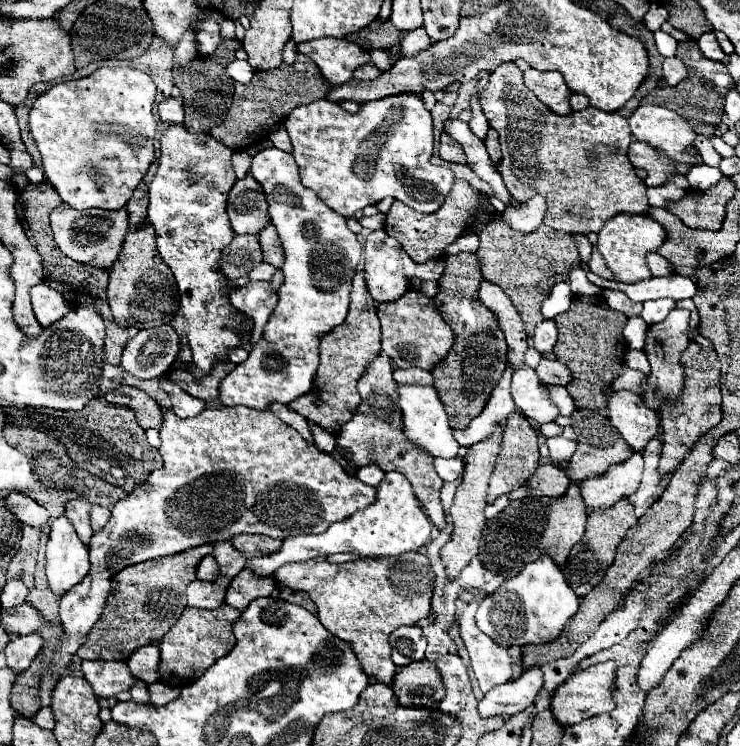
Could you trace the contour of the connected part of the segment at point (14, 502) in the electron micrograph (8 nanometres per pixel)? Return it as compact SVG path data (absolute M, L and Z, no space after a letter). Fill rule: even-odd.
M12 492L6 496L6 504L8 510L12 510L16 514L16 518L26 524L26 526L34 526L34 528L42 528L50 522L50 514L46 508L42 508L38 502L34 502L30 496L20 494L20 492Z

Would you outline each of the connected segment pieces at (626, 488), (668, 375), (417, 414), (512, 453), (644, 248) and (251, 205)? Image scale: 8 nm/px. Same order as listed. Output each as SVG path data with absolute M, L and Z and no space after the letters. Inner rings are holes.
M632 452L632 456L608 470L608 474L598 478L586 478L580 482L580 496L586 504L588 514L602 512L614 506L620 498L632 496L640 486L642 476L642 454Z
M674 308L664 322L654 324L654 326L648 328L644 354L648 356L648 362L650 362L652 370L650 370L650 376L644 382L644 390L646 390L644 402L650 408L654 408L654 410L660 408L660 404L662 404L664 398L668 398L670 404L674 404L676 398L678 398L678 394L680 394L682 380L684 380L684 368L680 364L680 356L682 356L682 352L688 346L688 340L686 340L688 322L690 322L690 312L684 310L684 308Z
M398 384L398 406L402 410L402 424L406 438L418 446L418 450L430 454L430 456L442 456L442 458L454 458L458 454L460 444L452 436L452 428L448 424L444 406L432 386L410 386L410 384Z
M514 412L508 416L506 426L504 426L504 440L502 440L502 452L498 456L496 468L492 472L490 478L490 490L488 490L488 504L492 504L498 496L510 494L510 490L516 490L518 486L522 486L522 482L526 482L534 470L538 468L538 436L534 432L534 428L530 426L528 418L522 416L520 412Z
M616 214L604 224L598 232L598 252L606 260L608 268L614 272L620 282L638 282L652 278L650 268L646 264L648 252L658 252L662 242L666 240L666 230L648 214Z
M252 174L236 180L226 206L234 234L258 234L268 224L266 198Z

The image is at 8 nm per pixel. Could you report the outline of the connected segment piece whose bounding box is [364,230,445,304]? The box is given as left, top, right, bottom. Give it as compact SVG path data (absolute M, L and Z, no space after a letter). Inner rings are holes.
M374 230L366 238L364 246L364 274L366 274L366 288L374 302L394 302L406 290L410 290L410 280L419 278L420 280L439 280L445 269L445 261L442 259L430 259L426 263L416 264L400 246L400 242L392 236L388 236L384 230Z

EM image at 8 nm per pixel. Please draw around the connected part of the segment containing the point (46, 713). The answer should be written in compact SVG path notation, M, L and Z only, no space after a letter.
M40 708L38 714L34 716L34 722L36 722L40 728L54 730L54 714L52 714L52 708Z

